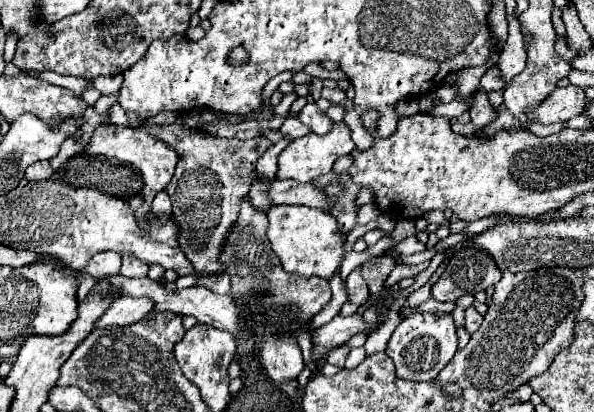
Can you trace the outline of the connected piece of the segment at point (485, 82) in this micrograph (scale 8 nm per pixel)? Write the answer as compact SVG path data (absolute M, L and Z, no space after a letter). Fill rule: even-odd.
M492 66L490 70L486 70L486 74L480 80L480 88L484 92L492 92L496 90L504 90L504 82L500 76L500 70L496 66Z

